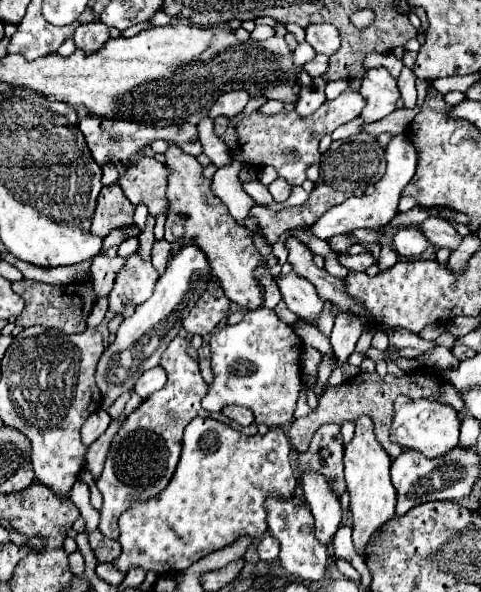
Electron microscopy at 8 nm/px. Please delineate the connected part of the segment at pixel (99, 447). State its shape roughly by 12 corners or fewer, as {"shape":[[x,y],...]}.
{"shape":[[112,419],[108,431],[88,449],[86,469],[100,477],[108,449],[124,419]]}

